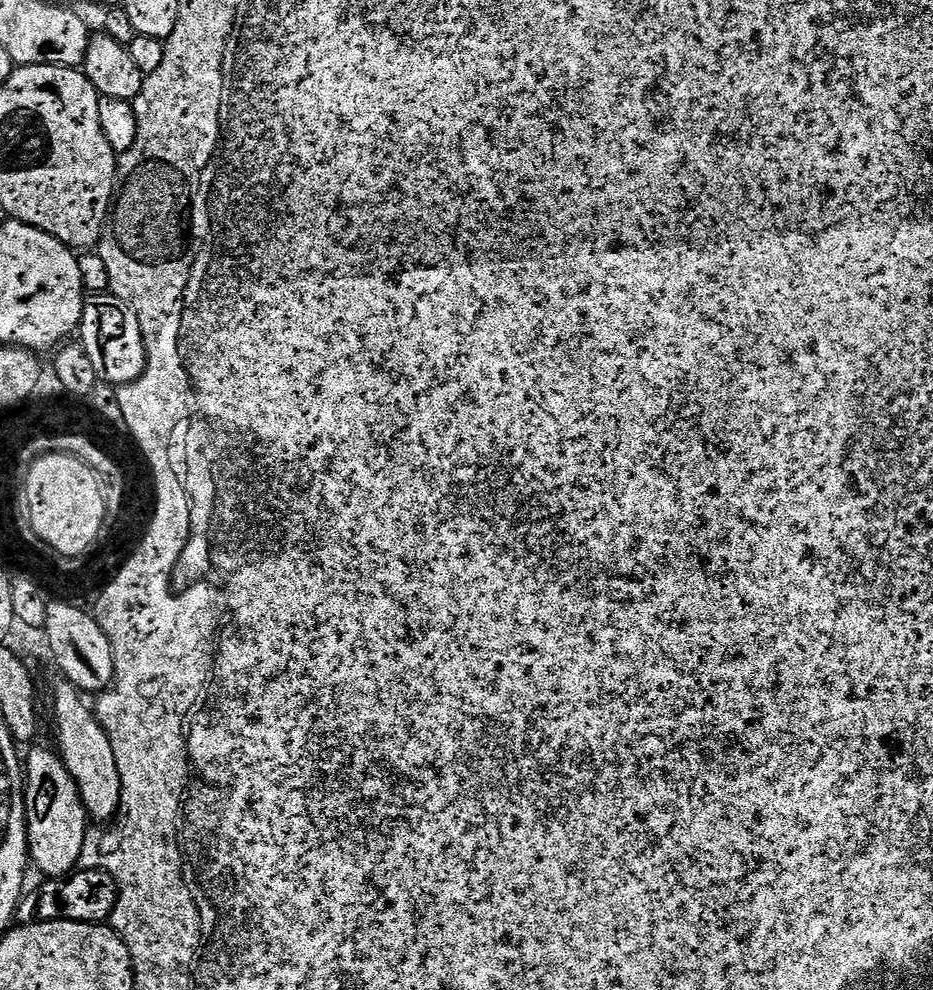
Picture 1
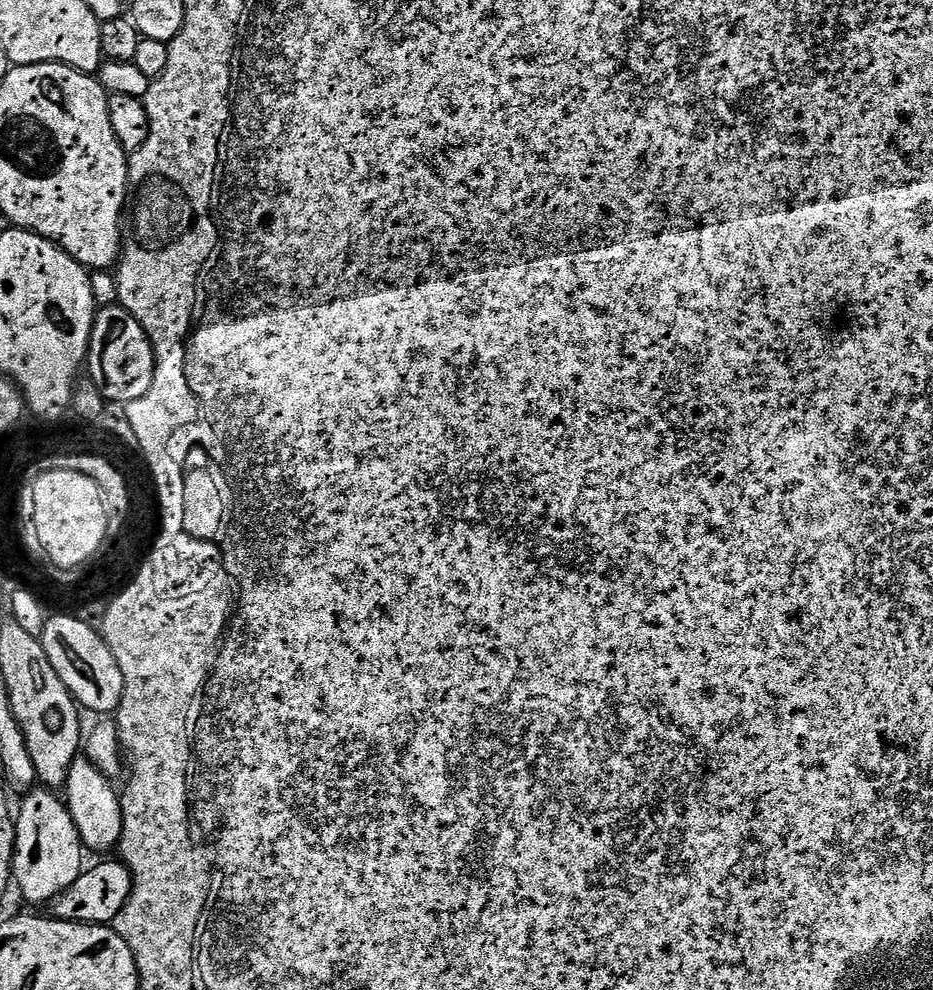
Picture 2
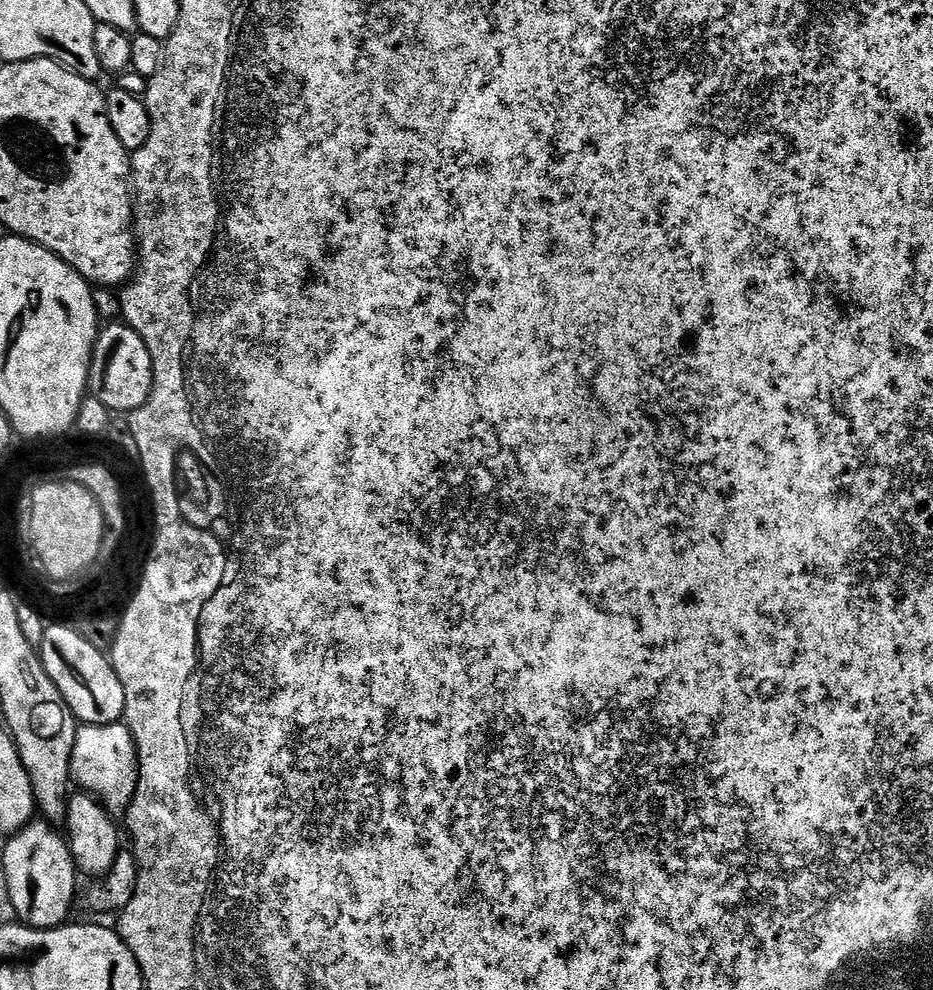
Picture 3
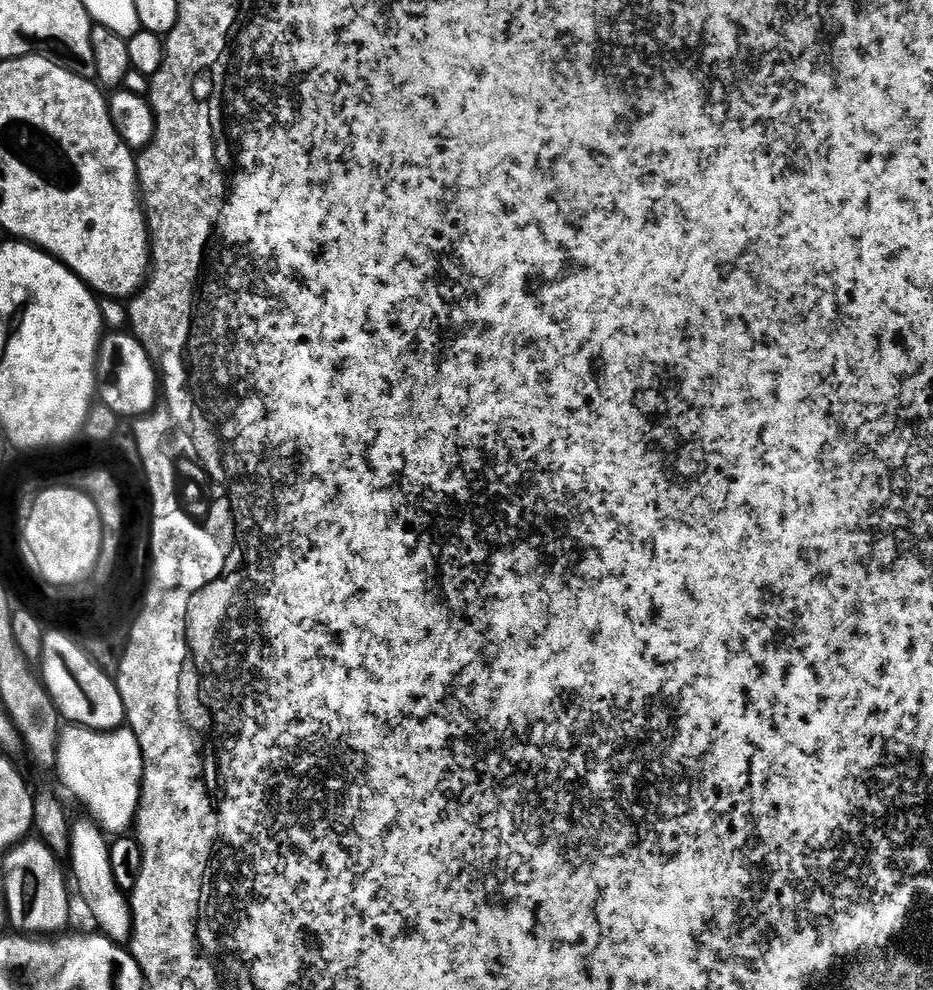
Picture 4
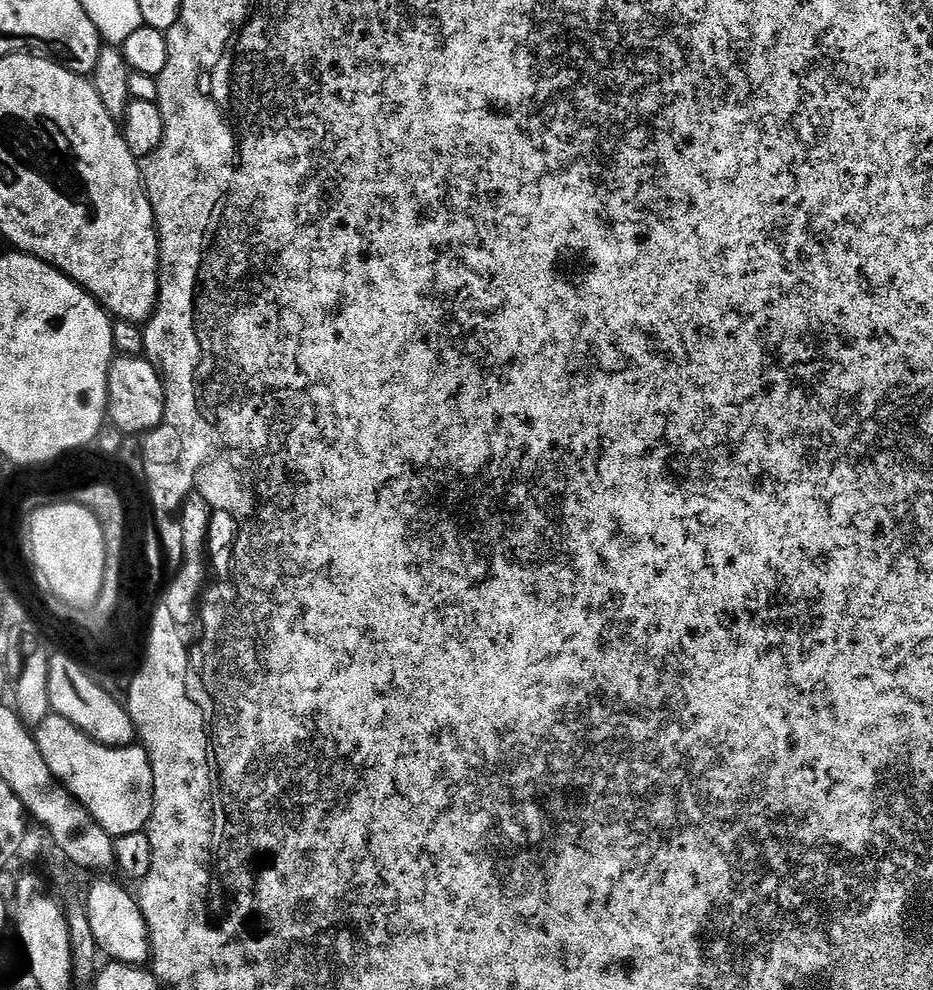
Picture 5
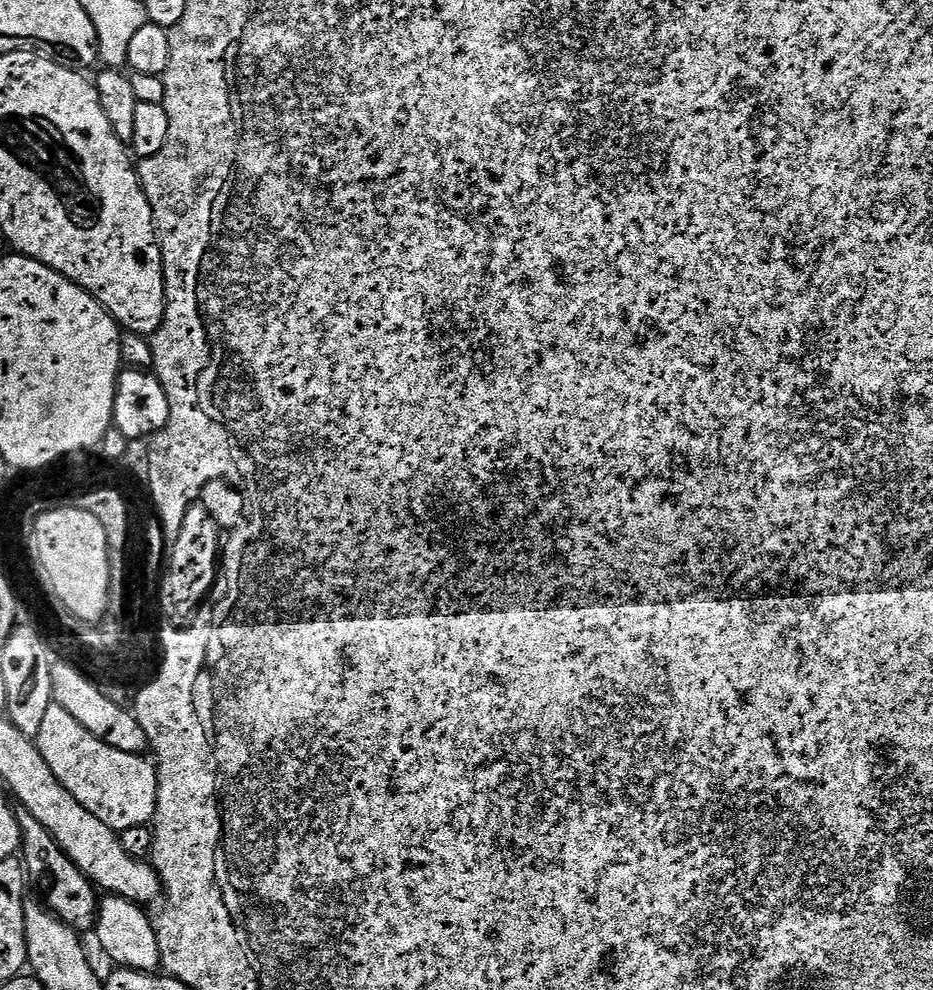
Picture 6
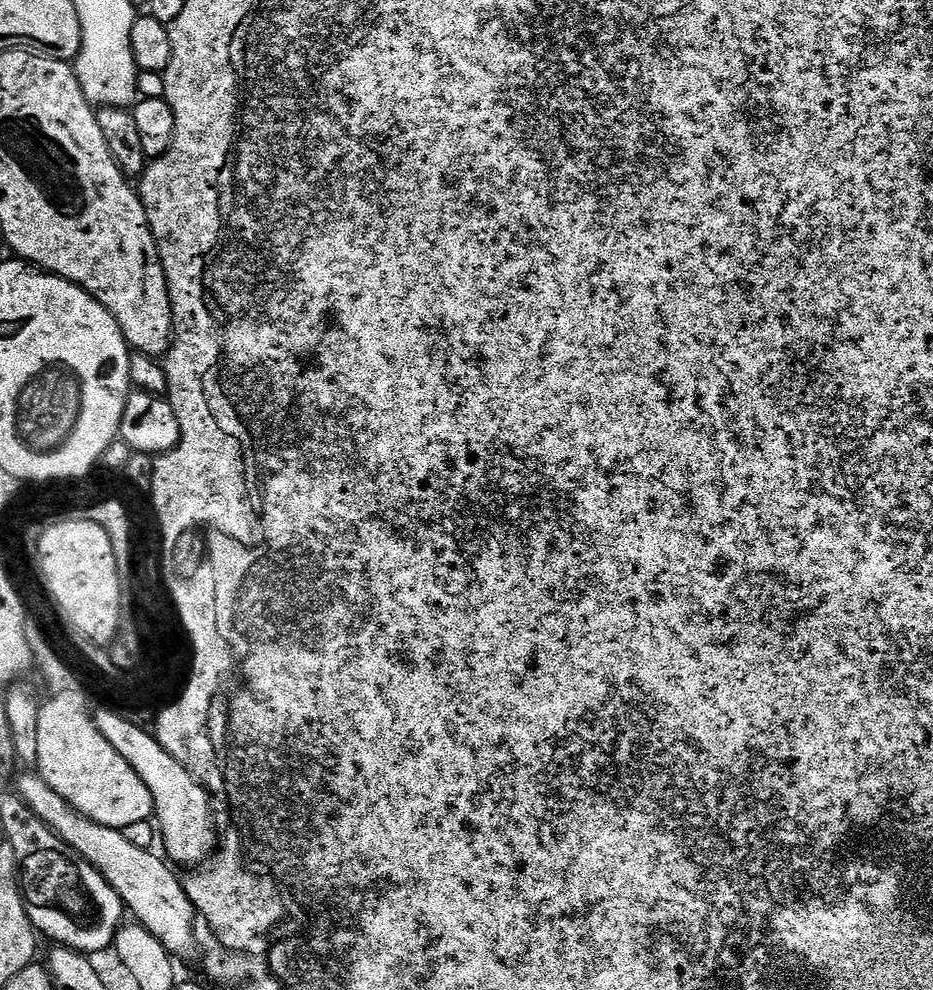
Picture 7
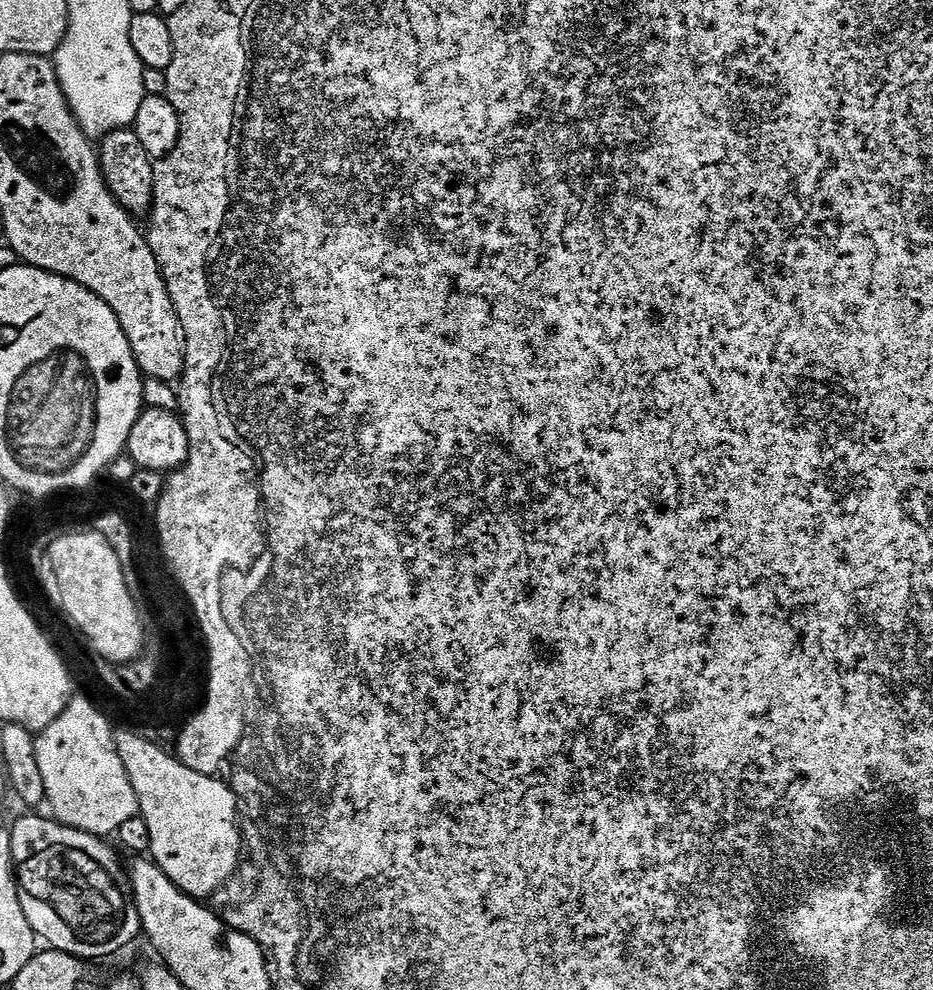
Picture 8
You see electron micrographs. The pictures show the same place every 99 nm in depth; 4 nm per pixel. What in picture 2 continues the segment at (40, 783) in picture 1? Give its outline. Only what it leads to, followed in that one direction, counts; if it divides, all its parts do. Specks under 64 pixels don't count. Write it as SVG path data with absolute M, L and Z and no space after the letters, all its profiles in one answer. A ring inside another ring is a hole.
M36 786L25 796L28 797L14 820L16 848L12 852L12 880L15 891L17 888L24 895L26 903L44 904L63 892L65 895L76 883L86 868L86 849L70 818L67 803L53 789Z

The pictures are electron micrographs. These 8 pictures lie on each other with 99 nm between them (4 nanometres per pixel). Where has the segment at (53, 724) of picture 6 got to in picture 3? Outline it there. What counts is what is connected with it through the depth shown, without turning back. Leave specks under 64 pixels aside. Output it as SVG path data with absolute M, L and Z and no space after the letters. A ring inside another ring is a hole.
M86 724L76 729L72 755L72 780L80 783L85 793L91 794L113 814L127 813L136 793L140 777L140 761L136 759L136 743L128 725Z

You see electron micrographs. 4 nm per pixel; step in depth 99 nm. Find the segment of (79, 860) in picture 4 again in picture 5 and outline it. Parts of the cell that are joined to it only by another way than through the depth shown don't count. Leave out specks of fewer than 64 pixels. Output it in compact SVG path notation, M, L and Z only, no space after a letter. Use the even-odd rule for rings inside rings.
M96 880L86 888L86 903L90 927L99 951L109 961L117 964L143 965L149 959L148 927L140 912L137 897L123 888L123 883L115 884L112 880Z

